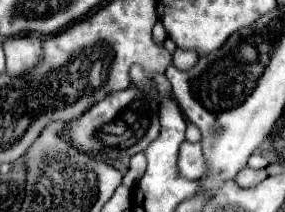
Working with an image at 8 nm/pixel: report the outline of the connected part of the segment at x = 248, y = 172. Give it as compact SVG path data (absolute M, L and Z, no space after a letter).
M247 166L245 170L239 172L239 176L237 176L235 182L237 182L239 186L245 186L245 188L247 188L247 186L255 186L255 184L259 184L259 182L265 180L265 178L267 178L267 172L265 172L265 170L253 170L253 168Z

